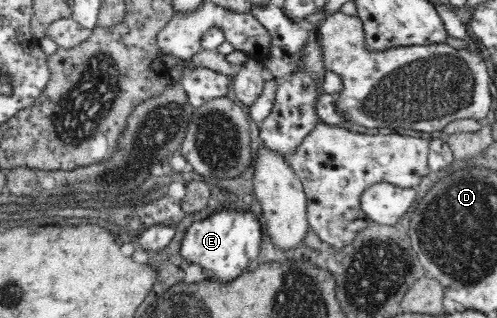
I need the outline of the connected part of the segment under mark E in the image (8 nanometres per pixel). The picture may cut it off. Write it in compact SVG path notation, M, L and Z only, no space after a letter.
M227 206L221 212L215 212L189 226L181 243L181 256L189 265L197 264L203 268L207 279L231 282L245 270L251 272L261 248L261 236L261 223L252 212L233 211Z

